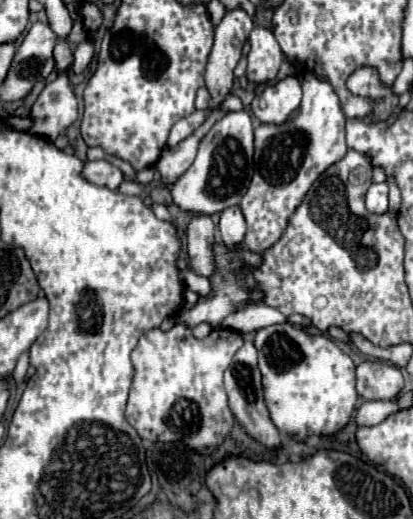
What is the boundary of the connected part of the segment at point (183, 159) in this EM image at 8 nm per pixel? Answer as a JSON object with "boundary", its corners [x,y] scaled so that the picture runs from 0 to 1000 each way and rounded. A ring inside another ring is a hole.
{"boundary":[[[535,212],[523,214],[516,222],[501,225],[496,235],[453,268],[443,268],[429,283],[419,287],[395,287],[385,310],[375,314],[385,337],[390,337],[390,349],[400,360],[414,360],[453,326],[458,318],[467,314],[472,299],[477,299],[477,283],[482,283],[482,272],[487,264],[516,245],[516,237],[535,229],[545,218]]]}

